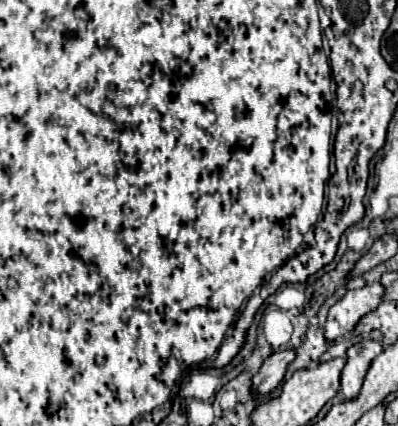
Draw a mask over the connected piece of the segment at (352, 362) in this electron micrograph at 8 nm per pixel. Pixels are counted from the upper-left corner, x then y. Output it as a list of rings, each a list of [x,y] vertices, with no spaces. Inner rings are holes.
[[[364,340],[348,350],[348,362],[342,370],[342,394],[346,400],[356,400],[366,378],[372,360],[382,352],[382,346],[374,340]]]

